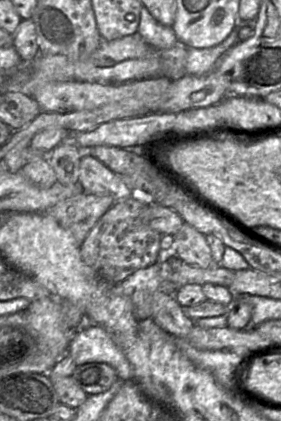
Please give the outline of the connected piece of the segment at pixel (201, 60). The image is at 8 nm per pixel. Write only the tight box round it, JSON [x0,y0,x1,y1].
[187,19,252,76]

